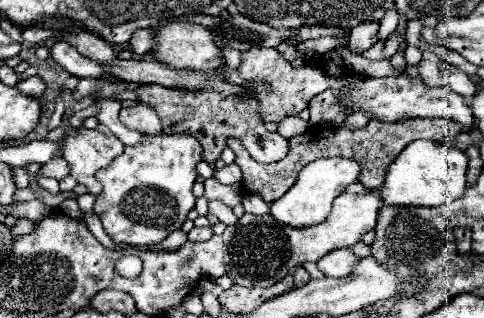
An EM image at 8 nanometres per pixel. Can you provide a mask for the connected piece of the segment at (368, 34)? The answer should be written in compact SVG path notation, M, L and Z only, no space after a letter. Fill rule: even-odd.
M364 23L358 25L356 29L350 31L350 41L348 41L348 49L352 53L364 53L368 51L374 43L378 41L378 25L376 23Z

